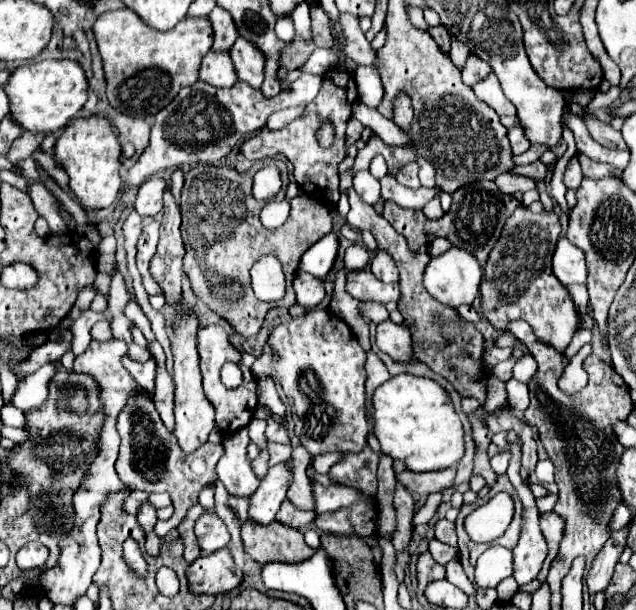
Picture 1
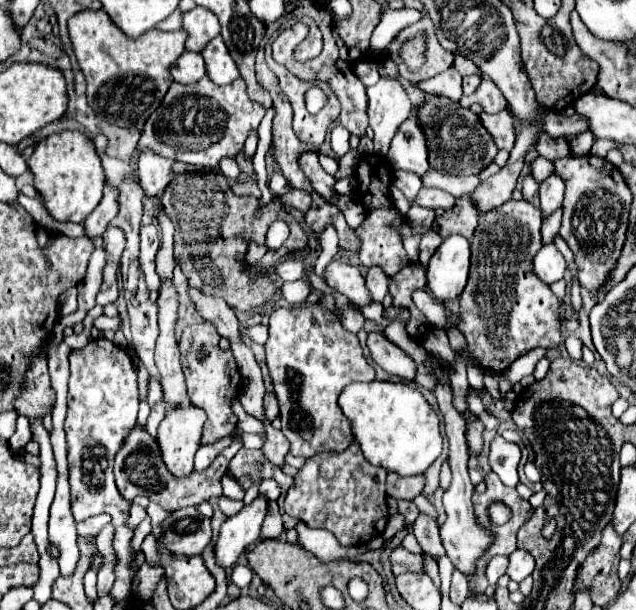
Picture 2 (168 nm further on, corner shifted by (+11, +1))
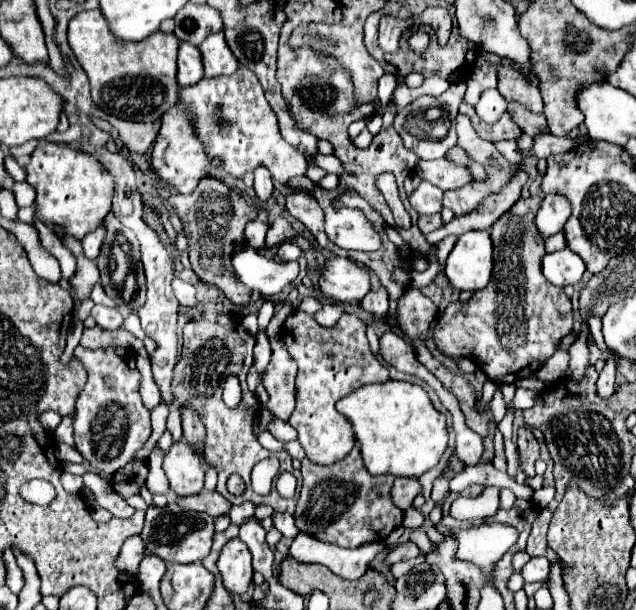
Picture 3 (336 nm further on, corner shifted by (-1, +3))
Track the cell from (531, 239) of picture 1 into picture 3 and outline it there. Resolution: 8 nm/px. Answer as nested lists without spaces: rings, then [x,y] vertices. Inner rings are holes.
[[[532,195],[530,199],[518,199],[518,201],[512,205],[512,209],[506,211],[506,213],[500,217],[500,221],[496,221],[496,223],[490,227],[490,237],[492,237],[492,245],[494,245],[494,269],[492,269],[492,277],[490,277],[488,285],[486,285],[484,289],[476,291],[476,293],[470,297],[470,301],[462,305],[462,309],[452,309],[452,303],[450,303],[450,305],[444,309],[444,315],[442,315],[442,319],[440,319],[440,323],[438,323],[438,327],[434,329],[434,343],[436,343],[436,347],[438,347],[444,355],[448,355],[448,357],[460,357],[460,355],[462,355],[462,357],[472,359],[472,361],[488,375],[488,379],[494,381],[494,383],[516,383],[518,379],[524,379],[524,377],[534,375],[534,373],[540,369],[540,365],[556,351],[560,339],[566,337],[568,333],[572,333],[572,303],[570,303],[568,295],[566,295],[560,287],[552,285],[552,283],[542,275],[542,265],[540,265],[540,261],[542,261],[542,257],[546,255],[546,251],[544,251],[544,237],[540,235],[540,231],[536,229],[536,223],[534,223],[534,217],[536,217],[540,205],[542,205],[542,199],[536,197],[536,195]]]

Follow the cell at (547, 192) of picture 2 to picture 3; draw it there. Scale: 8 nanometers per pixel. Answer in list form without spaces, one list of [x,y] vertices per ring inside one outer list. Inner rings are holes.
[[[560,193],[546,195],[542,201],[542,207],[536,215],[536,227],[542,233],[542,237],[550,237],[550,235],[562,231],[570,213],[572,213],[572,205],[564,195],[560,195]]]

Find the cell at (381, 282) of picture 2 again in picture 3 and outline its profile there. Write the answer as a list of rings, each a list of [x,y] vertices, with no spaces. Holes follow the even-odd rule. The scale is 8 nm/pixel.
[[[380,287],[376,291],[370,291],[364,301],[360,303],[360,307],[366,311],[366,313],[372,313],[372,315],[384,315],[388,313],[388,291],[386,287]]]

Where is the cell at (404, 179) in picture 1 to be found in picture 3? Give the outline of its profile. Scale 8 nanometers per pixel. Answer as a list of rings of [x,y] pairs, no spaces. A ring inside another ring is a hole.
[[[426,181],[418,185],[418,189],[410,195],[410,205],[420,213],[420,215],[430,215],[442,211],[442,191]]]

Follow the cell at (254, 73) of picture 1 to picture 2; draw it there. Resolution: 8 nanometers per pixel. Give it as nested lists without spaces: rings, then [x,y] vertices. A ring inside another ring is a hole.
[[[214,37],[202,51],[202,57],[204,57],[204,63],[206,63],[206,71],[208,71],[208,77],[216,83],[216,85],[228,85],[232,83],[234,79],[240,77],[238,73],[238,67],[234,63],[234,59],[230,57],[224,41],[218,37]]]

